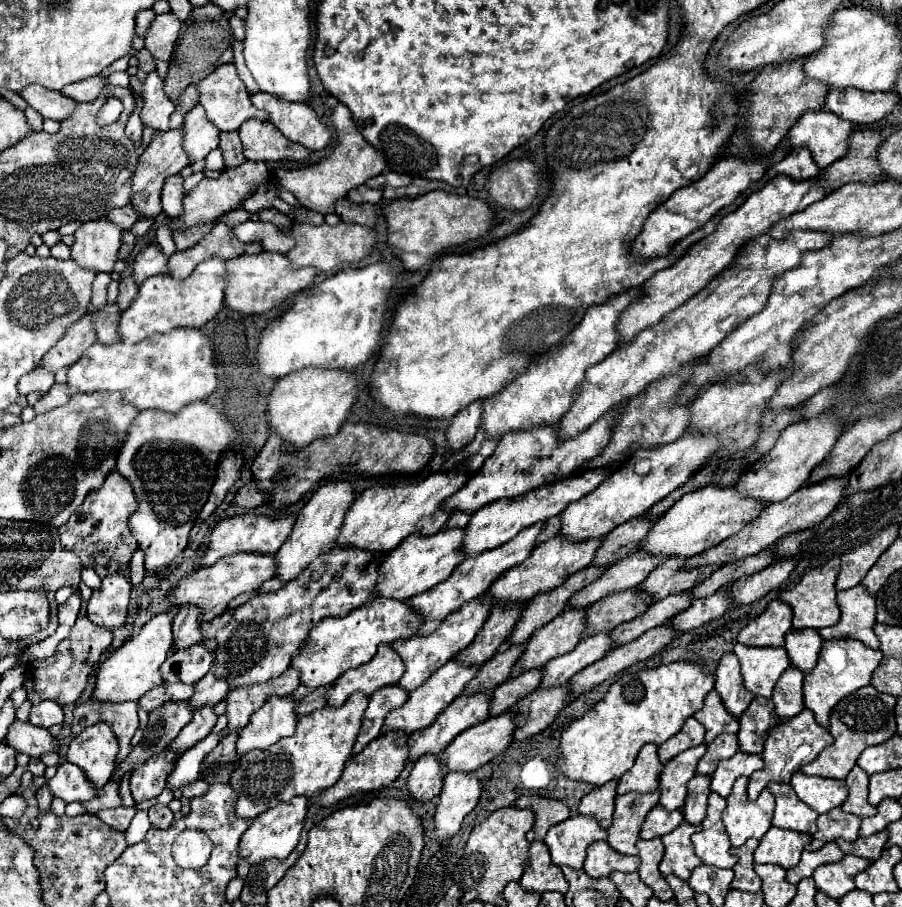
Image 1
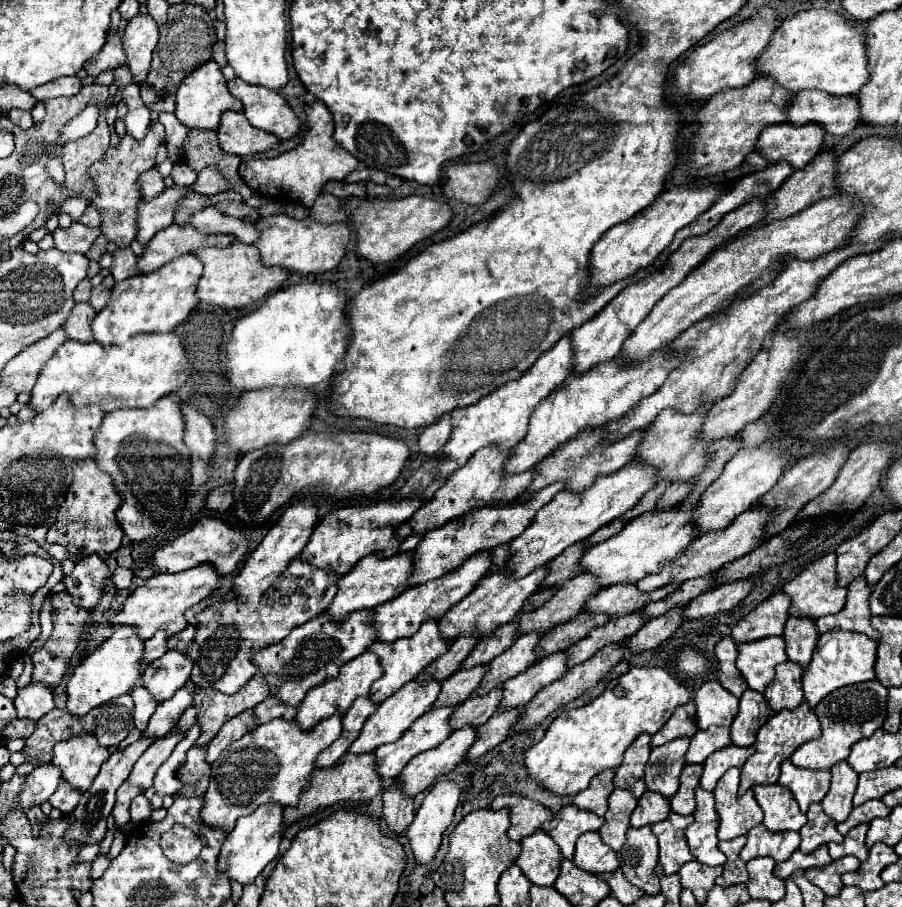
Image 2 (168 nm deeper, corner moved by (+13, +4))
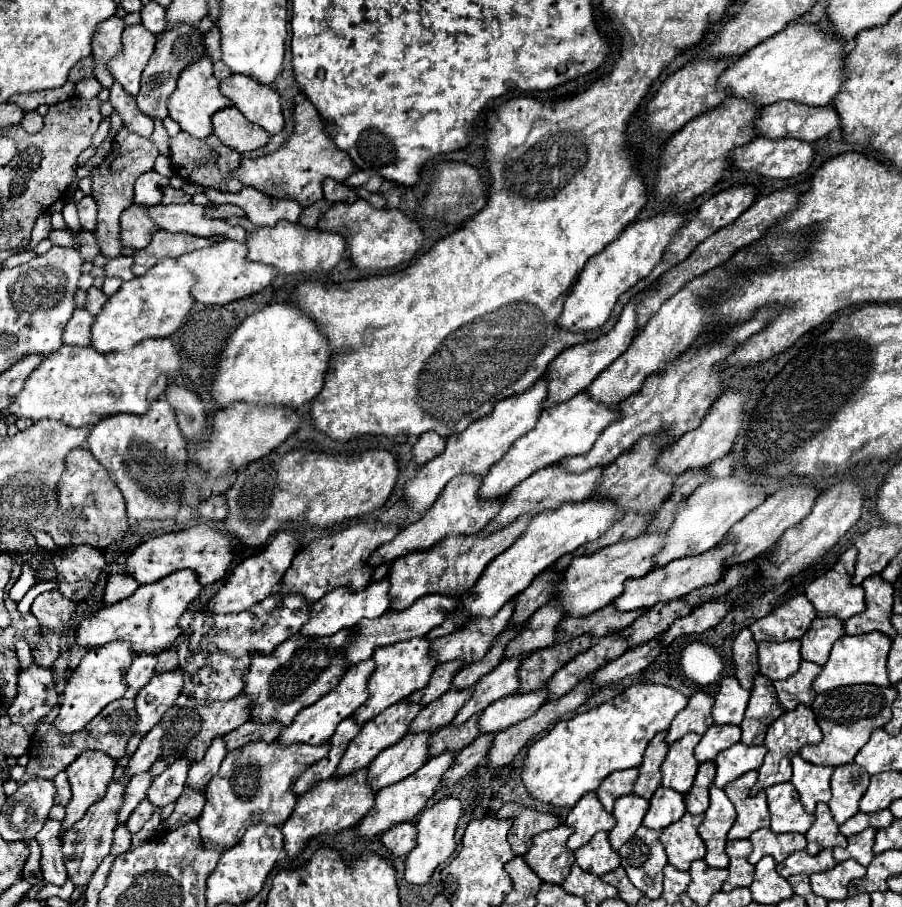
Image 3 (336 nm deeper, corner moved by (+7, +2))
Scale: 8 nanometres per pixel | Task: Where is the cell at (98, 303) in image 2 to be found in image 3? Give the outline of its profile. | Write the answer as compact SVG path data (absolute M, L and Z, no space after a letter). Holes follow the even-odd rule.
M91 286L91 288L87 290L87 304L85 304L85 308L87 308L93 316L97 316L97 314L101 312L101 308L103 308L103 304L105 304L105 302L107 302L105 292L97 290L95 286Z

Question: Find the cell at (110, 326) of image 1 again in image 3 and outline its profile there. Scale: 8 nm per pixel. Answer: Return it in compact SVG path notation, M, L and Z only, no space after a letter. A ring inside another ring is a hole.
M83 308L83 310L75 310L71 320L65 326L63 332L63 344L77 344L77 346L89 346L89 338L91 338L91 324L93 324L93 316Z

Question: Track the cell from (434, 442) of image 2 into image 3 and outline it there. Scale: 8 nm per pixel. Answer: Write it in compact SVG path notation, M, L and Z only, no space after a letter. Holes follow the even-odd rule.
M425 432L417 444L413 446L411 454L413 454L413 462L417 466L423 466L425 462L429 462L431 458L439 456L441 452L445 450L445 440L439 436L439 434L433 434L433 432Z

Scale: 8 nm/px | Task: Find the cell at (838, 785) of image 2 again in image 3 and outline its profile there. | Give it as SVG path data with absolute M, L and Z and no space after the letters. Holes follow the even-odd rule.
M855 762L835 768L831 776L833 798L829 800L829 810L837 824L843 824L847 818L859 812L859 800L869 786L869 774Z

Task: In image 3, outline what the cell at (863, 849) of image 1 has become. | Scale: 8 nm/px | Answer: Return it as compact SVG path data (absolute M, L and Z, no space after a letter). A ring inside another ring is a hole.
M867 828L859 834L853 834L847 838L849 846L847 848L833 848L833 858L837 862L843 860L857 860L861 866L869 866L871 858L873 858L873 842L875 842L875 828Z

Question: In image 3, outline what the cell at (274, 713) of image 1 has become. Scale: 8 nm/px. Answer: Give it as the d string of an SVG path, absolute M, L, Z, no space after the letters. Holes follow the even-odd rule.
M215 738L211 748L207 750L205 758L199 762L193 762L187 774L187 786L193 790L205 790L207 782L217 774L221 760L227 756L225 742L221 738Z

